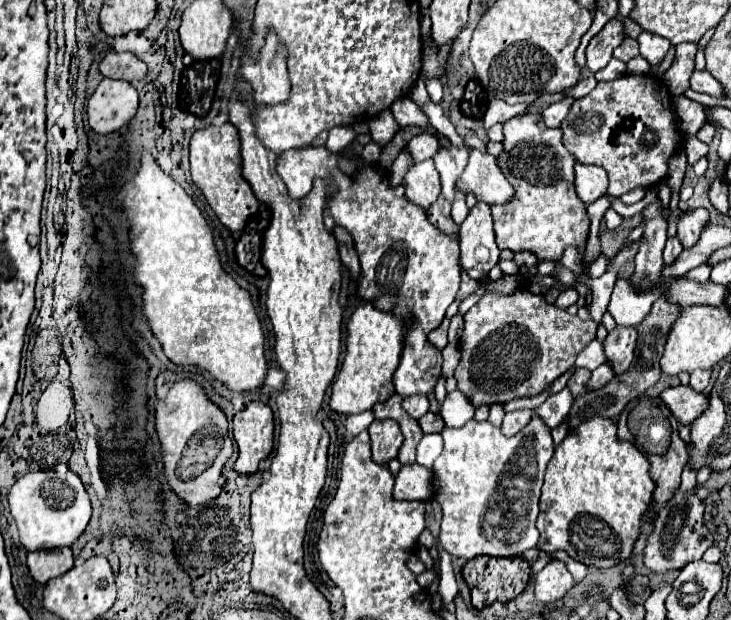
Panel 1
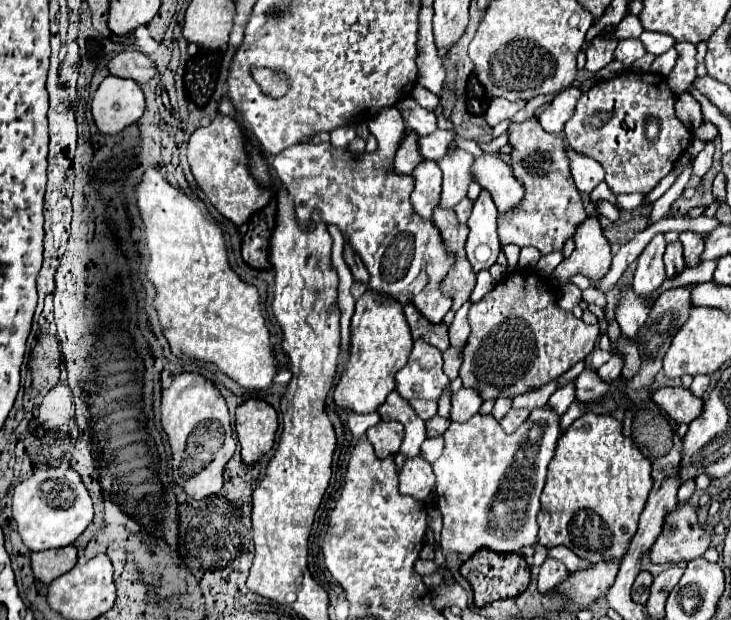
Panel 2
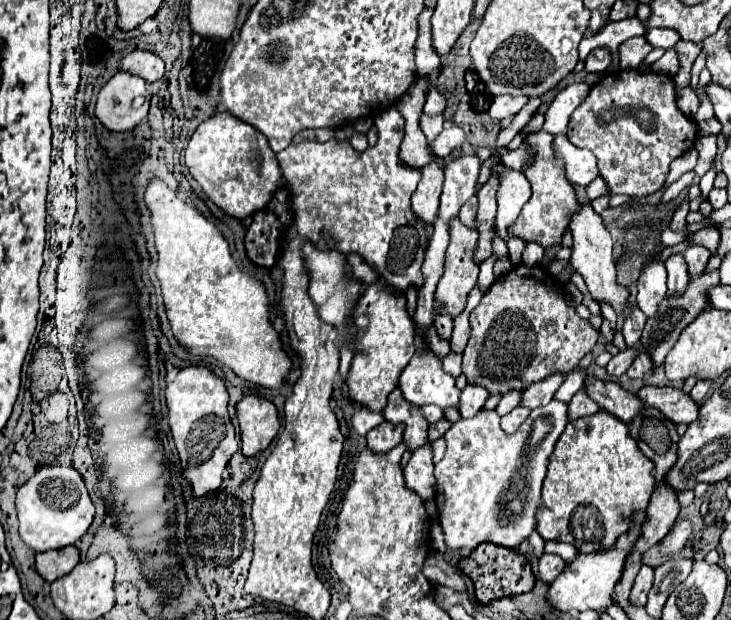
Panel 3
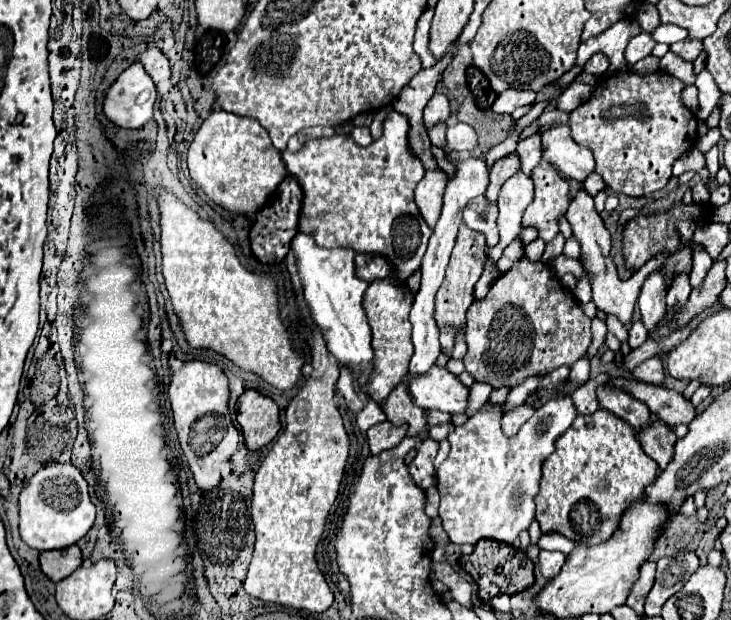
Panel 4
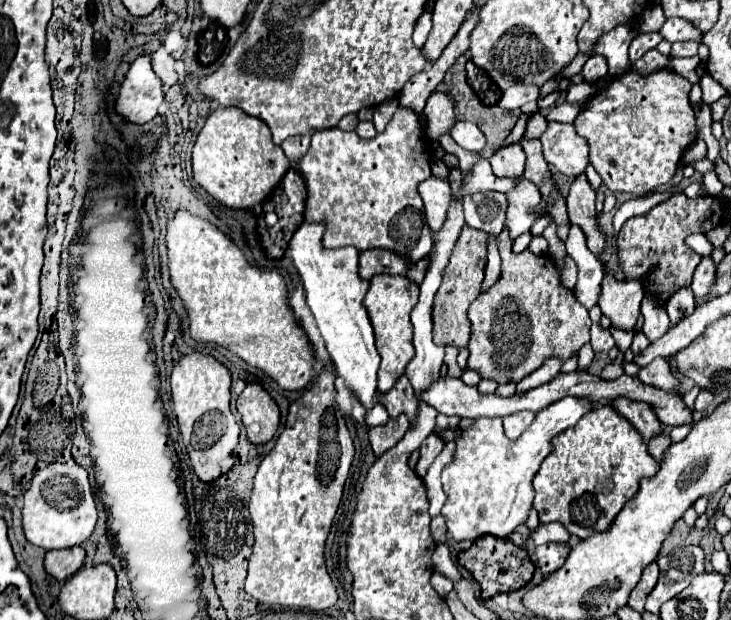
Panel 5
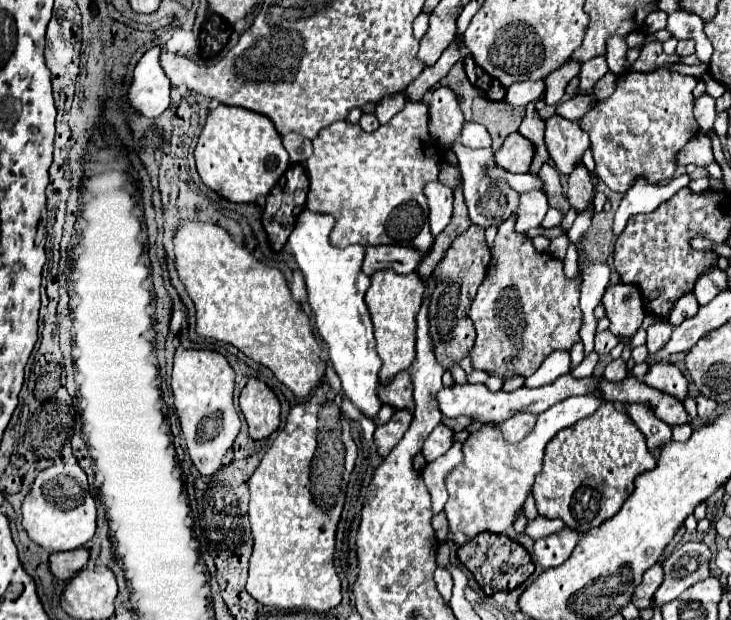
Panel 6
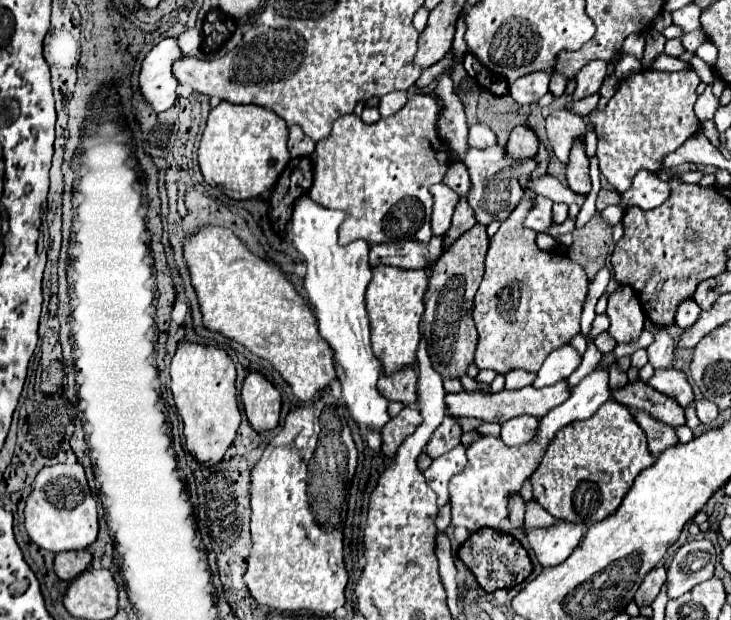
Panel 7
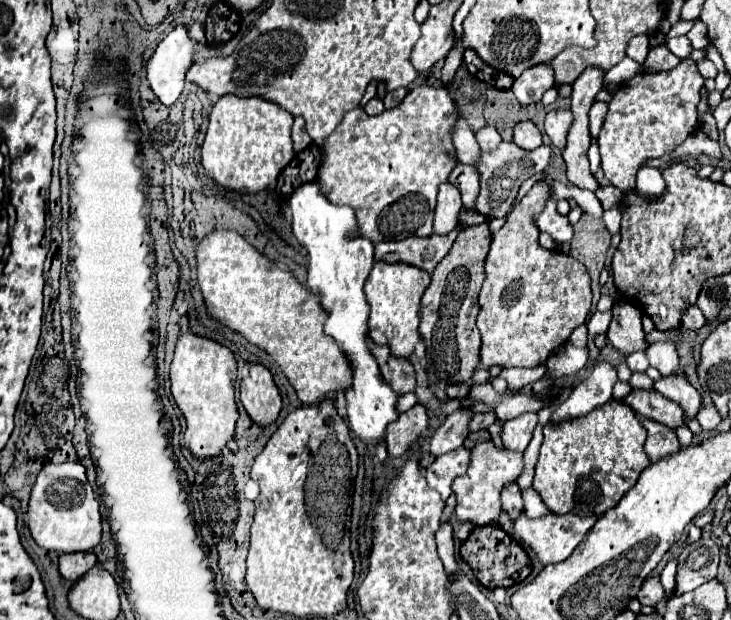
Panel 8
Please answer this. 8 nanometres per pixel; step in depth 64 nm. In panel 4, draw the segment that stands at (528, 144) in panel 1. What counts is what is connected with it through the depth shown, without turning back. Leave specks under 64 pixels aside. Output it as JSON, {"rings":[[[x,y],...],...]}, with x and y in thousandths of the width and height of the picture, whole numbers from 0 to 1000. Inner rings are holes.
{"rings":[[[739,258],[739,265],[728,274],[731,294],[731,323],[722,329],[717,342],[717,368],[733,368],[736,384],[752,390],[763,381],[763,355],[774,345],[780,319],[777,294],[750,265],[750,258]]]}

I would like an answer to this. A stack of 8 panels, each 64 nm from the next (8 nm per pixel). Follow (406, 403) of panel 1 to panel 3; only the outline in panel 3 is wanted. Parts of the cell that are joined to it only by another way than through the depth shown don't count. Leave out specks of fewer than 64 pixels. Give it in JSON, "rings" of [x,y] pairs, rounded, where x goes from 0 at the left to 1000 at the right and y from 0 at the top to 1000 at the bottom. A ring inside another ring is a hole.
{"rings":[[[583,652],[583,655],[575,655],[575,665],[580,668],[580,674],[585,677],[585,684],[594,684],[605,674],[605,658],[596,658],[596,652]]]}

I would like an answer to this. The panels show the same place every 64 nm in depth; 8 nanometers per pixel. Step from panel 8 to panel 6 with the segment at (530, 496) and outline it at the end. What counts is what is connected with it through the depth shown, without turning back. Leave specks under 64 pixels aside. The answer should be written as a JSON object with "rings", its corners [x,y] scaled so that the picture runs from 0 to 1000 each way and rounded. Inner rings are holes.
{"rings":[[[736,832],[733,839],[722,842],[720,861],[722,861],[728,871],[736,871],[736,868],[761,861],[761,858],[766,858],[769,852],[772,852],[772,842],[769,842],[769,839],[750,839],[750,835],[744,835],[744,832]]]}

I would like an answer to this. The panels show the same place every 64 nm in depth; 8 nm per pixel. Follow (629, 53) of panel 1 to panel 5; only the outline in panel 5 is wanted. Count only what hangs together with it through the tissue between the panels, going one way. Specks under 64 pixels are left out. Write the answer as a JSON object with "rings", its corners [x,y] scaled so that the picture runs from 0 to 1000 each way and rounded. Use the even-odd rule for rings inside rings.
{"rings":[[[895,52],[895,55],[873,55],[873,58],[865,65],[865,71],[862,71],[862,97],[870,100],[870,97],[878,94],[886,81],[897,77],[900,68],[906,68],[906,58],[903,58],[900,52]]]}

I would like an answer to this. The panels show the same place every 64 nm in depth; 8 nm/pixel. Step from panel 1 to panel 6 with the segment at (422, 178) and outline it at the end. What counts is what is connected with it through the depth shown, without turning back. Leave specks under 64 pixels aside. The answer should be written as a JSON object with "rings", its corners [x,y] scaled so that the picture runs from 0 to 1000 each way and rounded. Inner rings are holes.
{"rings":[[[596,290],[580,300],[580,316],[585,319],[585,335],[588,335],[585,355],[591,381],[599,381],[618,352],[618,303]]]}

